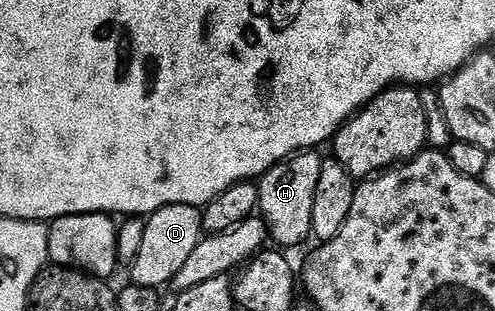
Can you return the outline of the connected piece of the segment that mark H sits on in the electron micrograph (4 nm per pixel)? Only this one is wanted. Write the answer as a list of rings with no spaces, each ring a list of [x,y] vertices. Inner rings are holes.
[[[317,150],[292,154],[290,158],[275,164],[259,179],[259,214],[265,219],[269,238],[277,241],[274,243],[278,247],[301,246],[305,241],[310,241],[313,233],[311,215],[315,209],[315,187],[319,184],[319,172],[323,169],[323,158],[319,155]]]

